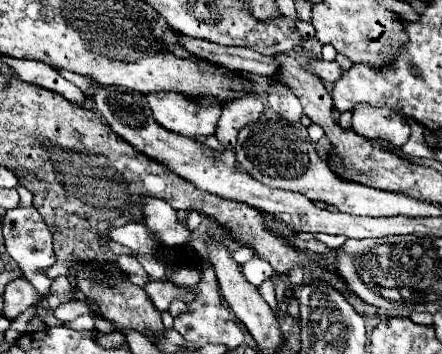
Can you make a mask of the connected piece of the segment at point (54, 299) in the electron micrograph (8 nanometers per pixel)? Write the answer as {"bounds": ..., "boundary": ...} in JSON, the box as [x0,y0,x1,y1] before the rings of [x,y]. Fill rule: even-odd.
{"bounds":[47,275,73,309],"boundary":[[[61,275],[61,277],[57,277],[57,279],[53,281],[53,285],[51,285],[51,293],[49,293],[49,297],[47,297],[47,305],[49,305],[51,309],[57,309],[59,303],[71,301],[71,297],[73,297],[73,285],[71,285],[71,281],[69,281],[65,275]]]}

